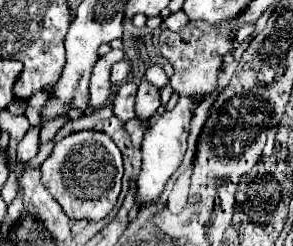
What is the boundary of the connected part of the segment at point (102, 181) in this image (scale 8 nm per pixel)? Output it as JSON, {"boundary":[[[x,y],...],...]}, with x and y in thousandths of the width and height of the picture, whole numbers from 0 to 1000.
{"boundary":[[[276,528],[188,585],[174,634],[140,675],[140,707],[154,764],[174,780],[174,797],[188,797],[235,886],[338,902],[372,878],[413,780],[420,650],[406,602],[358,537]]]}

